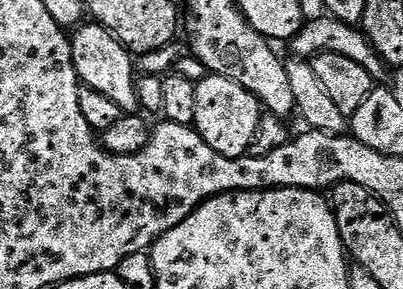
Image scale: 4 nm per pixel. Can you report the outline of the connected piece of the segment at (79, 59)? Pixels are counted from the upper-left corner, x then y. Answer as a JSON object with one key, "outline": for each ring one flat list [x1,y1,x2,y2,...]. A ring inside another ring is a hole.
{"outline":[[83,24,73,31,70,47,81,85,100,92,100,96,108,96,108,100,119,106,123,114,139,113,136,62,115,34,105,30,101,24]]}

